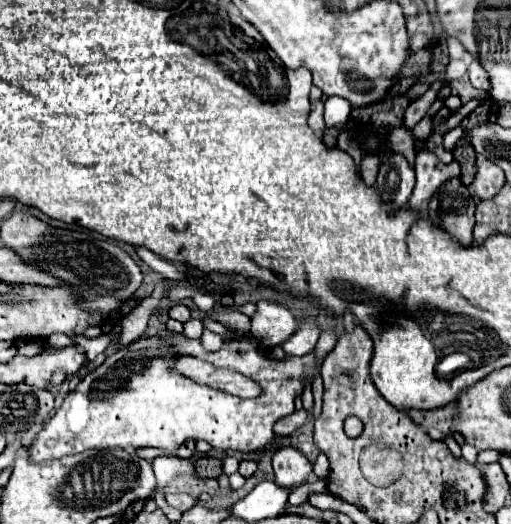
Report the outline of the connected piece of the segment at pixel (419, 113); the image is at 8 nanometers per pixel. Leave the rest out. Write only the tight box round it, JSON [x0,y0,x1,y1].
[404,91,434,127]

